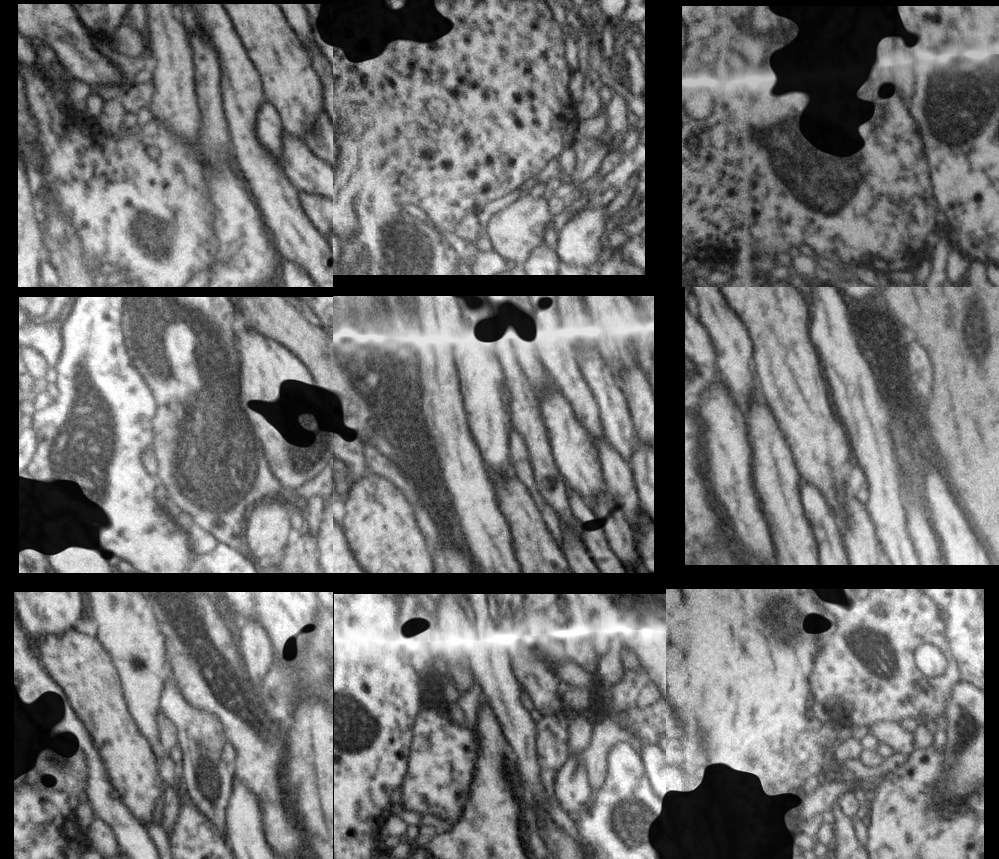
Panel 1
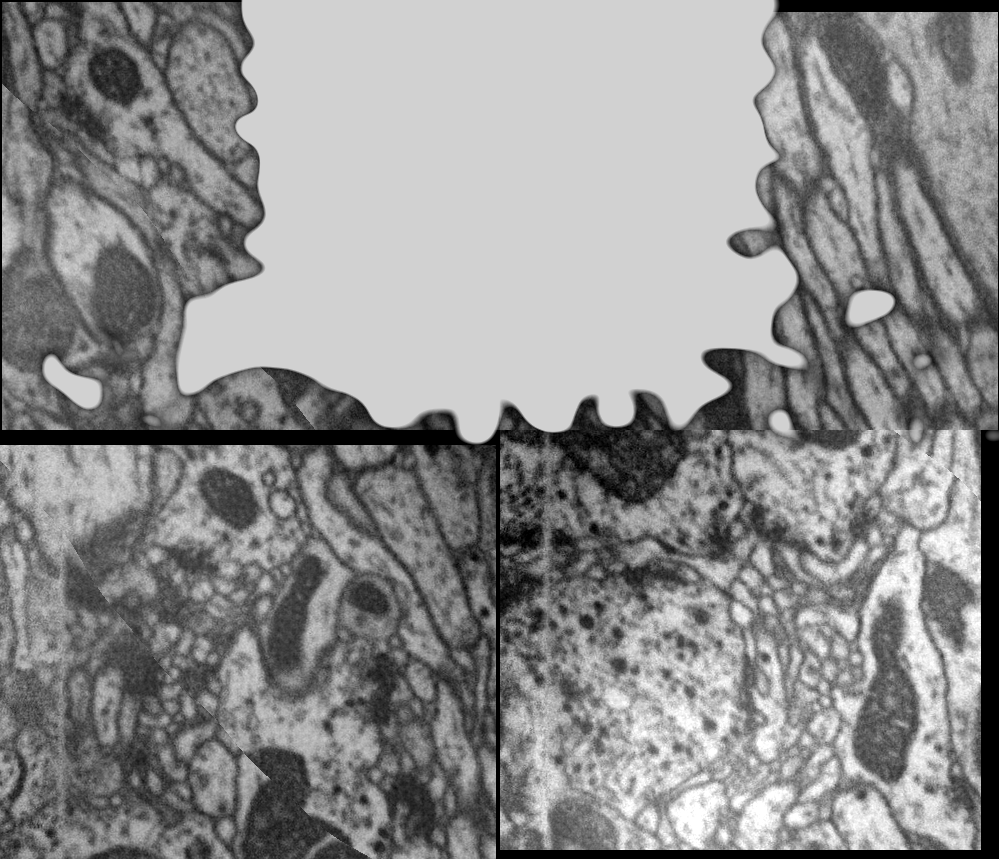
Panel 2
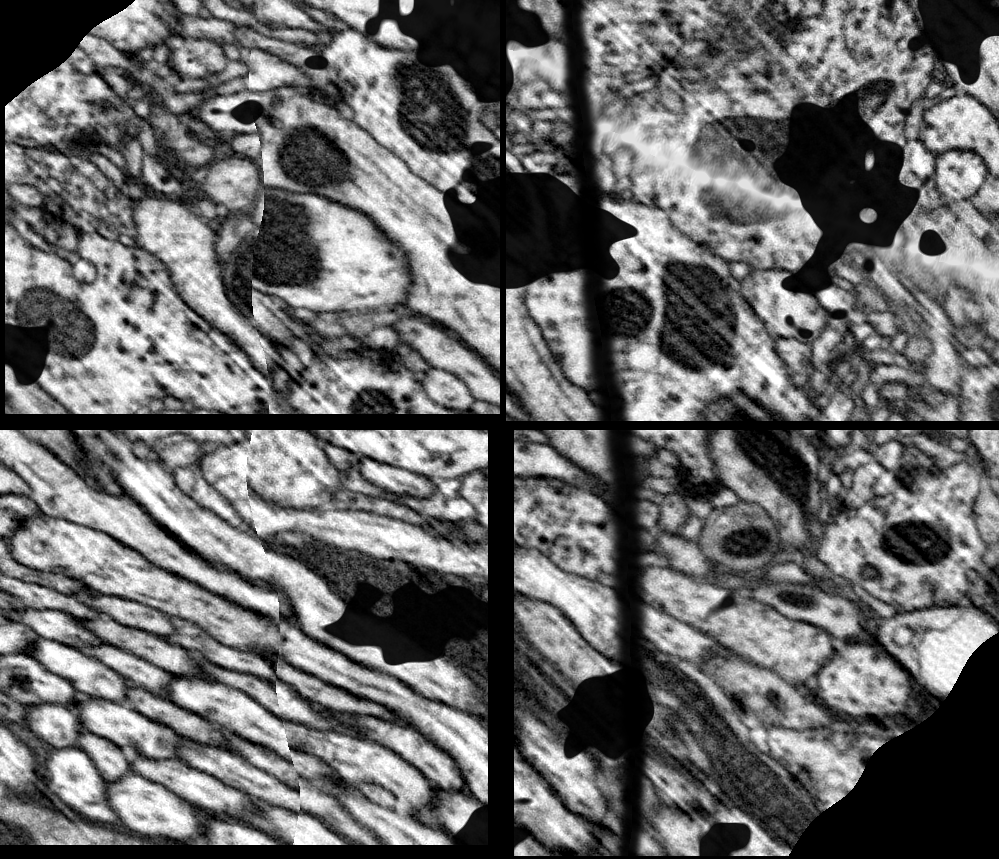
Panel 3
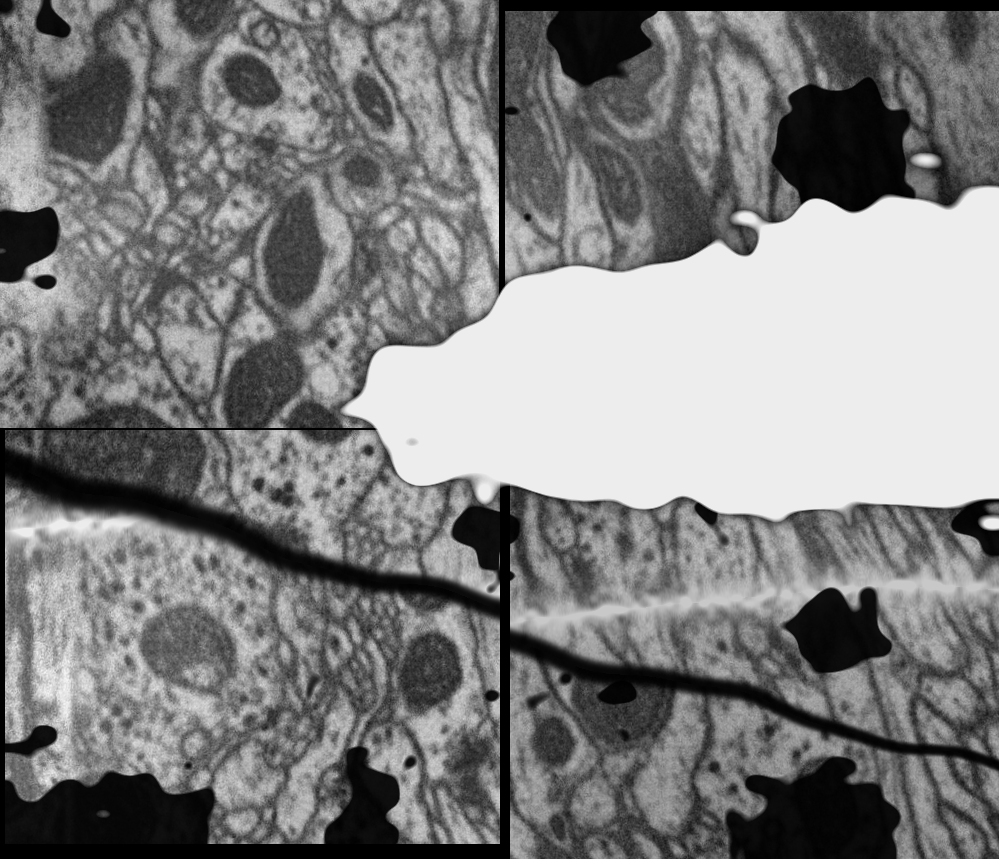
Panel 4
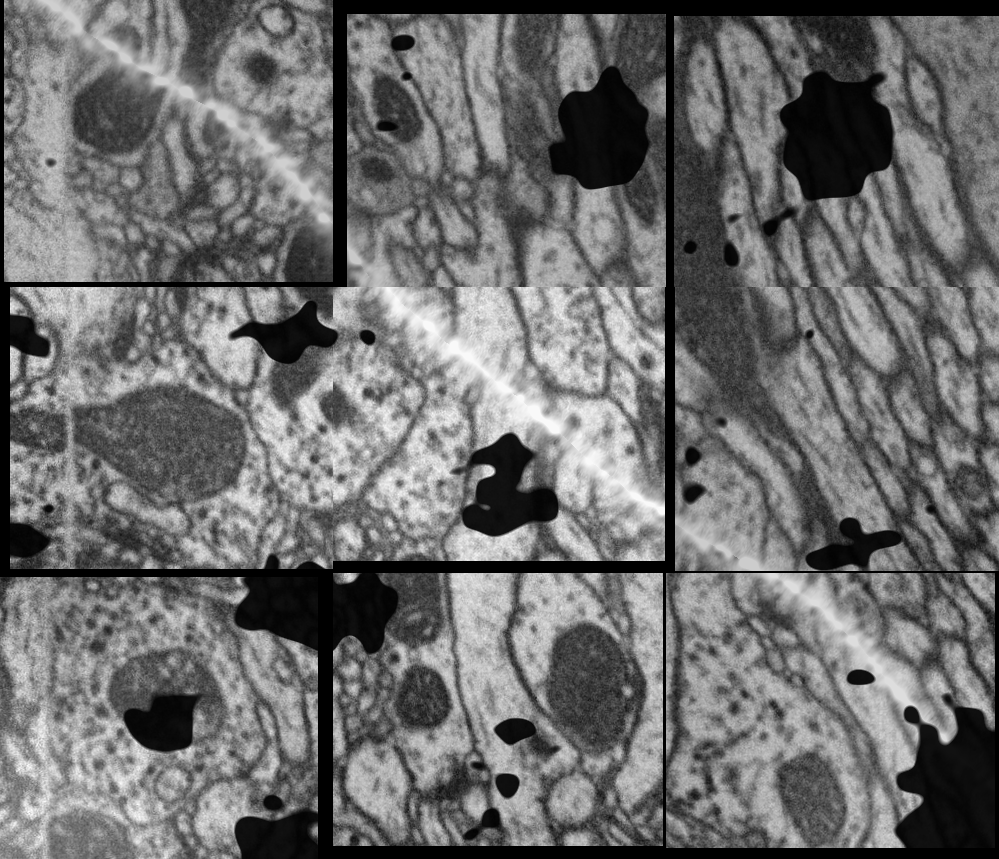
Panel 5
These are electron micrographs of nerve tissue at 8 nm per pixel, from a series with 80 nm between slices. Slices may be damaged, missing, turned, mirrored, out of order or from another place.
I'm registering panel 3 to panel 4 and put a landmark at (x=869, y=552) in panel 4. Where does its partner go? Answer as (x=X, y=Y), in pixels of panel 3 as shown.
(x=151, y=594)

